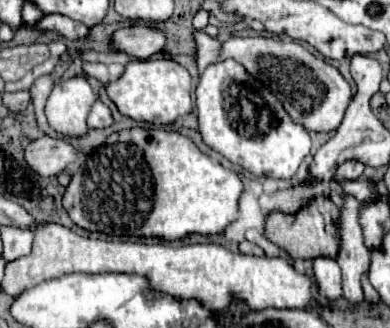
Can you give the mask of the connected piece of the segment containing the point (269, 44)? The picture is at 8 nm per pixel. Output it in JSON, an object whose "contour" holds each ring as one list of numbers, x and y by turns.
{"contour":[[233,36,221,44,219,60,237,60,245,66,245,70,263,82,263,86,277,96,283,104,285,112,291,116,295,124,301,124,309,132,333,132,339,128,343,114,353,98,349,82,341,76,341,72,327,64,323,58,313,56,307,48,293,40,281,38,239,38]]}

